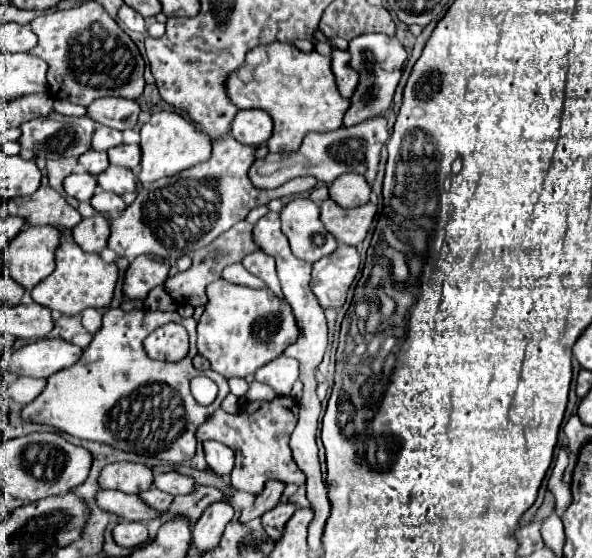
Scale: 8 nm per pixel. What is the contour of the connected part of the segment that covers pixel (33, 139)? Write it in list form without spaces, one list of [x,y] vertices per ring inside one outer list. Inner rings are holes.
[[[51,113],[47,117],[31,119],[21,127],[19,145],[21,149],[29,149],[35,155],[43,155],[45,159],[61,159],[61,157],[79,157],[91,149],[91,135],[93,135],[93,121],[87,117],[63,117],[59,113]]]

